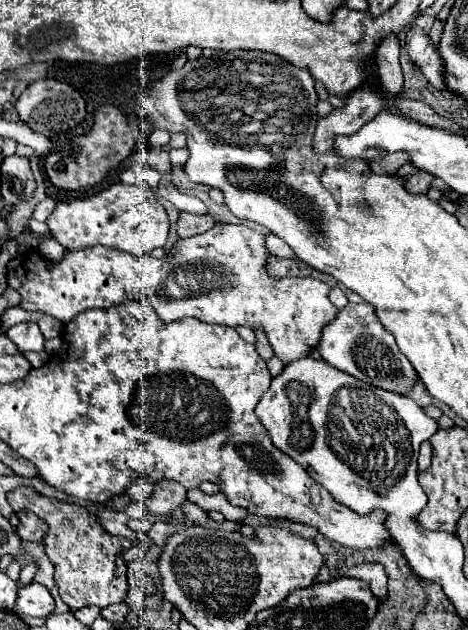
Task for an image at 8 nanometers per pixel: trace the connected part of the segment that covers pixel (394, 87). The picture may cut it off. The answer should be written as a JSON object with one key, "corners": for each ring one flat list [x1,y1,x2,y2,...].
{"corners":[[388,34,384,42,376,46,378,76,380,76,384,92,392,96,398,96,402,92,402,82,404,82,400,62,398,62,398,48,400,48,400,42,396,34]]}

